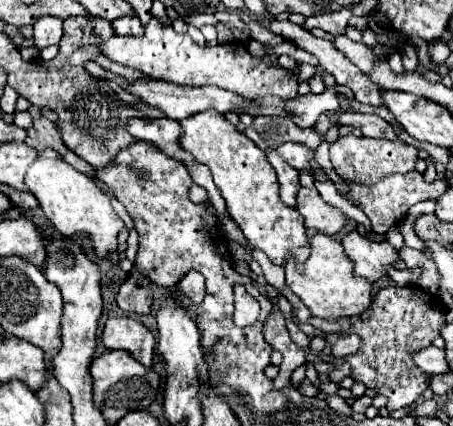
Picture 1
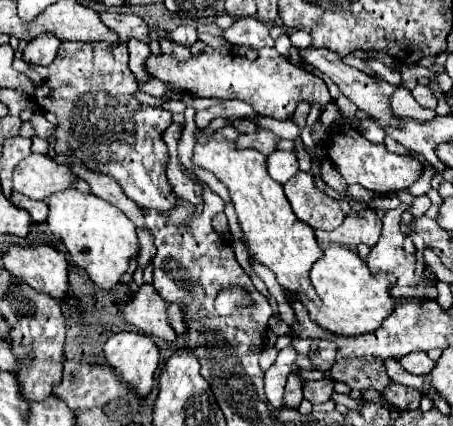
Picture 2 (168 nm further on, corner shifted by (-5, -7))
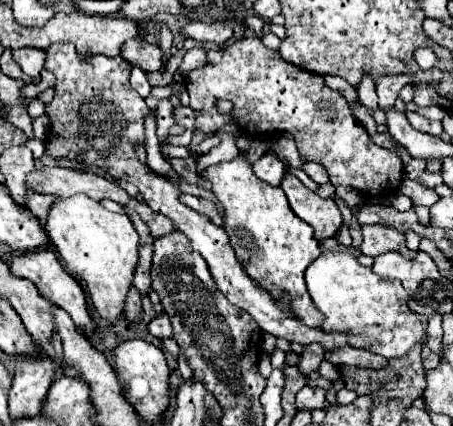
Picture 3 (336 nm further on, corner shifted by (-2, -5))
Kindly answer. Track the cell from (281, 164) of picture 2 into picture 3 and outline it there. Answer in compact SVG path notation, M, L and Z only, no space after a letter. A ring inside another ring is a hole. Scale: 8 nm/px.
M267 152L261 156L261 160L257 160L253 164L253 170L263 182L267 182L271 186L279 186L287 172L287 164L275 152Z

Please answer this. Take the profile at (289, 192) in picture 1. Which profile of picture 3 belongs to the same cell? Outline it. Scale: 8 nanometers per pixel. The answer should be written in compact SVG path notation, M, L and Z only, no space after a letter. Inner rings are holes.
M287 174L283 178L281 188L287 194L291 210L303 222L307 222L315 228L317 240L325 240L325 238L331 238L337 234L343 220L341 220L341 212L339 212L337 204L331 198L317 196L315 192L305 188L303 182L293 174Z

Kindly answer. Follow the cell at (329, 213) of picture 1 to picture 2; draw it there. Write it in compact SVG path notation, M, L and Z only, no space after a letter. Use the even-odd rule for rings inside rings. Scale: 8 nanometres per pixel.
M364 210L364 212L350 212L350 216L344 218L344 222L332 230L332 232L324 232L318 230L316 238L320 246L332 246L332 244L340 244L340 246L358 246L358 244L368 244L370 248L378 242L382 232L382 220L376 216L374 210Z

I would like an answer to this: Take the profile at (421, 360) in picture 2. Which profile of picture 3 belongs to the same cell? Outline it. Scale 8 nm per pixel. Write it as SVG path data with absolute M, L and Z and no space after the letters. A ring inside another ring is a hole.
M325 252L315 262L309 264L305 270L305 282L309 288L309 294L313 298L313 304L321 310L323 332L343 332L357 340L359 348L371 350L375 354L385 356L387 360L393 358L405 358L413 346L417 346L425 336L425 326L421 320L407 308L407 292L403 290L399 280L389 280L377 276L371 268L365 268L357 262L355 254L351 252Z

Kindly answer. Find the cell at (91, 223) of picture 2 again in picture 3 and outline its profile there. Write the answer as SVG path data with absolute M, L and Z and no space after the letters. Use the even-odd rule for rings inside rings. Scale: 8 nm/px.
M75 194L55 200L45 230L49 240L57 246L67 270L87 284L95 310L103 318L115 320L123 312L125 294L133 284L131 278L139 258L139 234L129 216L109 212L97 200L91 200L85 194Z

